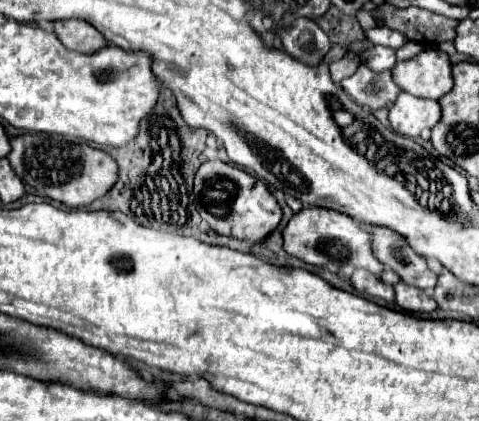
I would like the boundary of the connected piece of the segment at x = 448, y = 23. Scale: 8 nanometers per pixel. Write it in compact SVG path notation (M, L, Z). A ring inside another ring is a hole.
M388 1L378 5L372 11L372 17L376 21L384 21L384 27L400 31L410 41L436 43L436 45L454 41L456 25L458 25L456 19L448 19L448 17L432 13L428 9L420 9L420 7L398 9L398 7L390 5Z

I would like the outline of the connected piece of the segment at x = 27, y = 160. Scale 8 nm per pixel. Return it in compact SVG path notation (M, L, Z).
M24 133L12 137L10 147L8 161L20 181L24 181L26 191L60 201L68 207L82 207L102 197L118 177L116 161L108 153L86 143L70 143L46 133Z

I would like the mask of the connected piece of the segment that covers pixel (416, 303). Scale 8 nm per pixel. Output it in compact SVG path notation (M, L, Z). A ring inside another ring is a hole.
M398 283L396 287L396 303L410 311L410 313L420 313L420 315L430 315L438 309L436 301L422 289L406 285L406 283Z

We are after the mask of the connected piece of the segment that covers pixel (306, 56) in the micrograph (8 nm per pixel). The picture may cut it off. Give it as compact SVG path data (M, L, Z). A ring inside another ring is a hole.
M298 19L294 27L284 31L282 43L288 55L308 65L320 65L330 49L328 35L318 27L318 23L308 19Z

